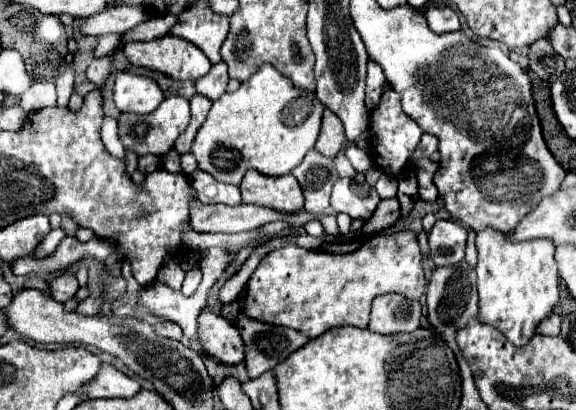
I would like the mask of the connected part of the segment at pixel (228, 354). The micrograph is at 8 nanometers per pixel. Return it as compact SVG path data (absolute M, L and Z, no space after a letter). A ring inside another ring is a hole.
M203 309L197 317L197 339L207 355L219 363L233 365L243 361L239 329L211 309Z

